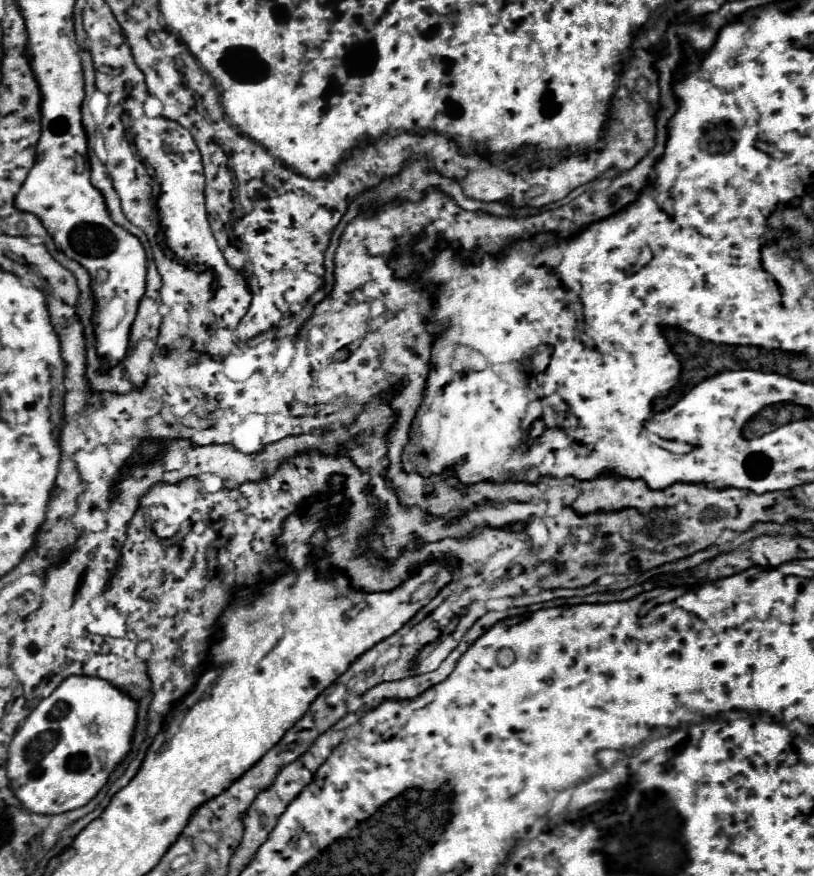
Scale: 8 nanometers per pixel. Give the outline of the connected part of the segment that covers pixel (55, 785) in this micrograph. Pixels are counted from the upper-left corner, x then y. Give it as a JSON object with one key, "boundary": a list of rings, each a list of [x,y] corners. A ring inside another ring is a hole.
{"boundary":[[[89,675],[67,677],[47,699],[43,699],[17,729],[7,759],[7,777],[15,797],[33,813],[57,815],[87,805],[107,783],[115,767],[129,755],[137,725],[137,699],[119,691],[113,683]]]}

